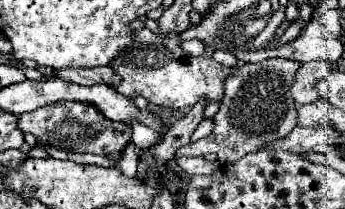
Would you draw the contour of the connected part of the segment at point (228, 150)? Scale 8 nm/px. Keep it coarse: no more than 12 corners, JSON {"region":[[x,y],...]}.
{"region":[[267,58],[225,80],[207,138],[175,158],[237,162],[297,126],[301,62]]}

